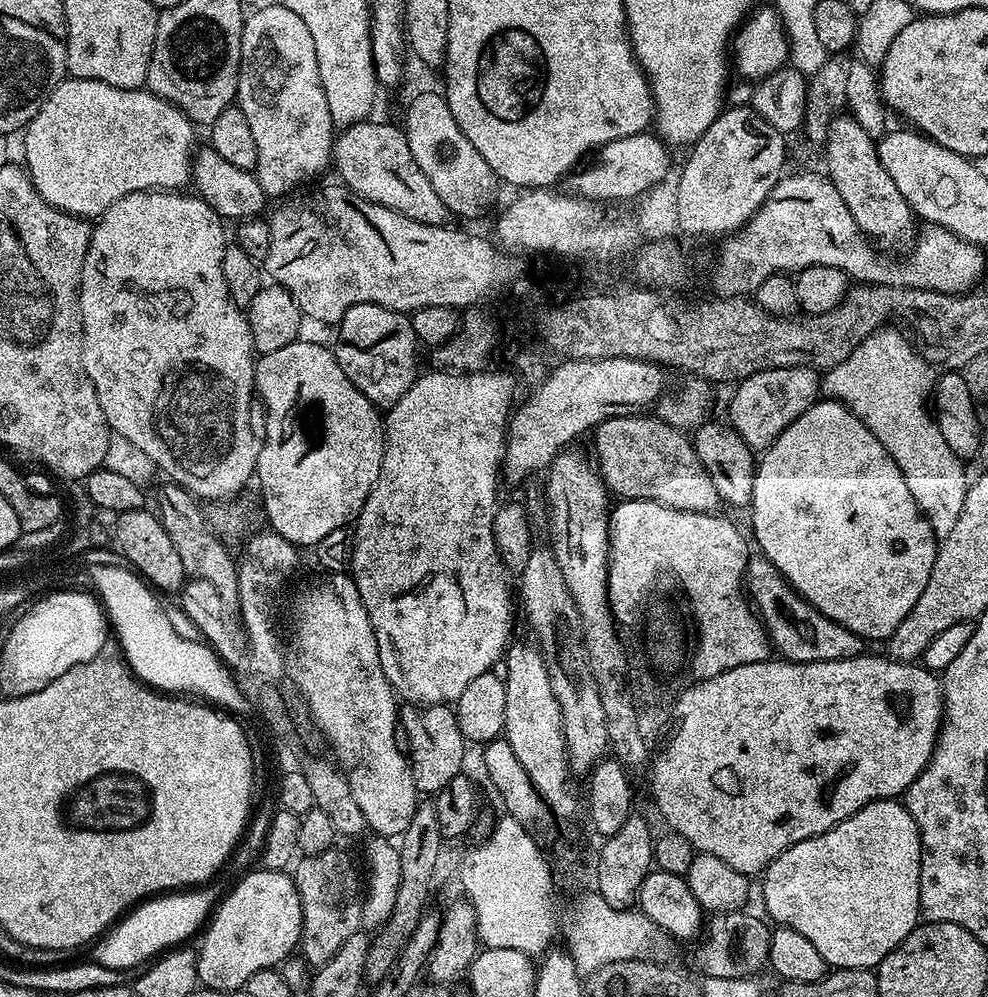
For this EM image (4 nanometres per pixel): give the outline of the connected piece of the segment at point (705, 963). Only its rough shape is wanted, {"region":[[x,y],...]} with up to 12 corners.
{"region":[[746,910],[715,913],[694,958],[704,976],[765,967],[771,927]]}

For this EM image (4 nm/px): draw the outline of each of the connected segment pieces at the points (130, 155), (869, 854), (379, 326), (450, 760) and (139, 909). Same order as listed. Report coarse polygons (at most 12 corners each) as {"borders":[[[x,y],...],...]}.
{"borders":[[[66,78],[23,129],[51,208],[183,189],[197,125],[144,88]],[[873,800],[764,869],[829,969],[921,923],[920,831]],[[348,308],[335,360],[377,406],[416,381],[418,341],[405,313]],[[408,704],[398,722],[417,793],[464,769],[466,741],[446,704]],[[214,889],[137,903],[91,959],[124,974],[205,927]]]}

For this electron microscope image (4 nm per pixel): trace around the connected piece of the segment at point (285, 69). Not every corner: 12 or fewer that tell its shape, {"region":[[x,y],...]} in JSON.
{"region":[[247,13],[235,103],[265,197],[332,162],[306,22]]}

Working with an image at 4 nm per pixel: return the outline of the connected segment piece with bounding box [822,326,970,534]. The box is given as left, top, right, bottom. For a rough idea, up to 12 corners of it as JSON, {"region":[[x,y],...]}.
{"region":[[876,329],[822,388],[944,534],[970,482],[930,411],[929,365]]}

